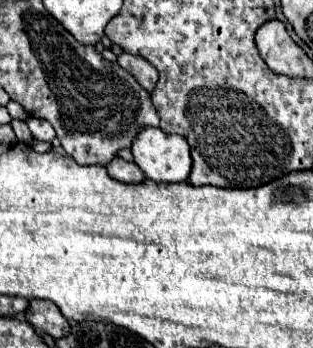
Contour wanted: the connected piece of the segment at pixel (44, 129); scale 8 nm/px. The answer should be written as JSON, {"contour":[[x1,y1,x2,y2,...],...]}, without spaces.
{"contour":[[29,116,29,118,27,118,27,126,29,126,29,130,31,130,31,134,33,134,35,140,51,142,51,140,55,138,55,130,53,130,53,126,51,126,47,120]]}

